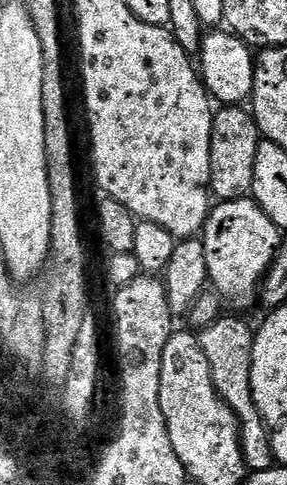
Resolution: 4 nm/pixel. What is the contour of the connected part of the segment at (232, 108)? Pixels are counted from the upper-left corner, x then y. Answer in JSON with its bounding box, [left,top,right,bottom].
[211,105,261,202]

